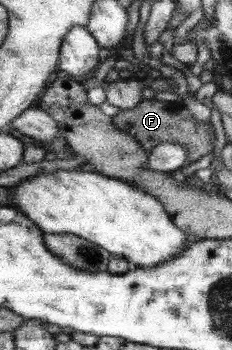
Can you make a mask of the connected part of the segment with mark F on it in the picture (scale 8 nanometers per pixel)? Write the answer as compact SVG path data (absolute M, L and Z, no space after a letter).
M144 99L135 108L131 110L119 111L112 116L115 126L119 130L127 130L129 134L135 137L143 147L143 150L149 152L160 142L177 142L185 144L188 163L195 162L207 154L211 154L216 141L215 129L210 120L199 121L193 117L189 108L183 102L167 102L158 99Z

